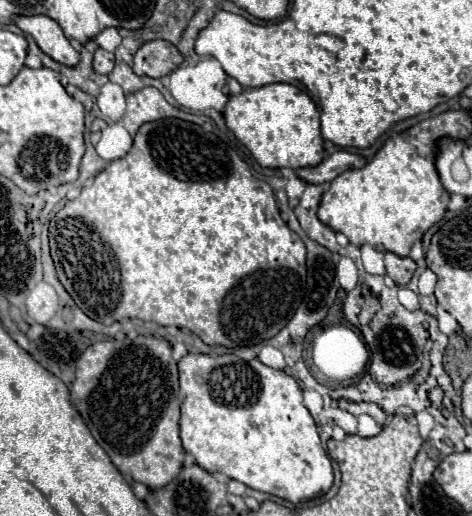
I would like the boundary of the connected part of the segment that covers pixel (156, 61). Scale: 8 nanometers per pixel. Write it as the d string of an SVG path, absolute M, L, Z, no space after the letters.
M152 40L140 46L134 56L134 72L138 76L162 78L182 64L182 54L178 48L166 40Z

